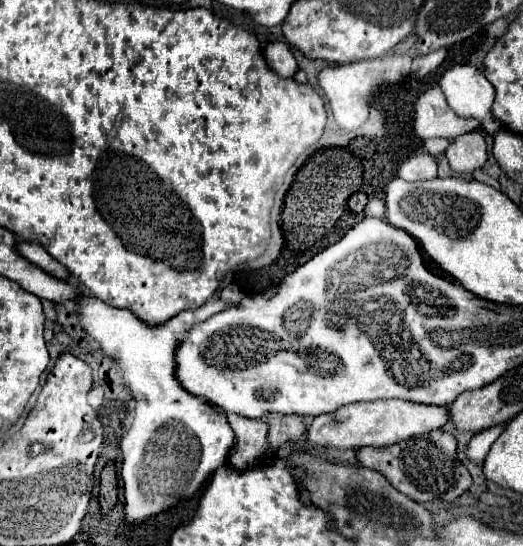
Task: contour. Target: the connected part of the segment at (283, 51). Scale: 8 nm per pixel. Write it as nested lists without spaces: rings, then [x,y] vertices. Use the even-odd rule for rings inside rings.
[[[269,42],[265,46],[265,58],[271,70],[275,70],[283,78],[293,78],[295,72],[299,70],[295,56],[291,54],[289,46],[283,42]]]

